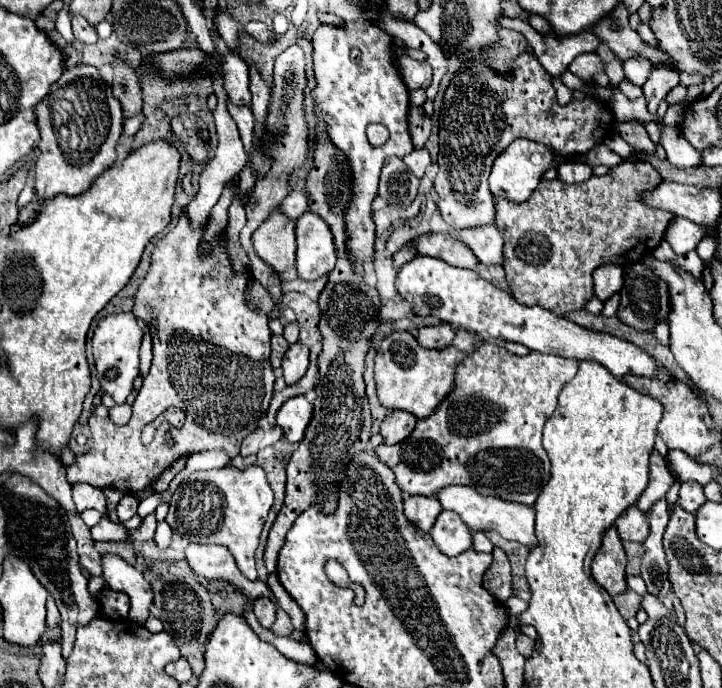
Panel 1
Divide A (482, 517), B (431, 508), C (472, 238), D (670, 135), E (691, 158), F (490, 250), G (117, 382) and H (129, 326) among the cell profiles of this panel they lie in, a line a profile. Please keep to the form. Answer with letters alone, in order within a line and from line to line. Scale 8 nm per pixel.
A
B
C F
D E
G H

